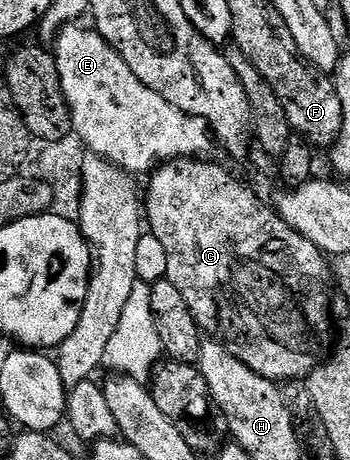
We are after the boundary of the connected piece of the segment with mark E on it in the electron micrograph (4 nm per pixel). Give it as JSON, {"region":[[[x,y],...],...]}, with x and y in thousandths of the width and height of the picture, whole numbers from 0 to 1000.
{"region":[[[231,54],[186,57],[157,76],[151,133],[200,280],[240,320],[377,383],[417,380],[491,343],[600,337],[591,333],[609,320],[609,300],[591,267],[520,248],[449,200],[403,183],[280,65],[246,65]]]}

